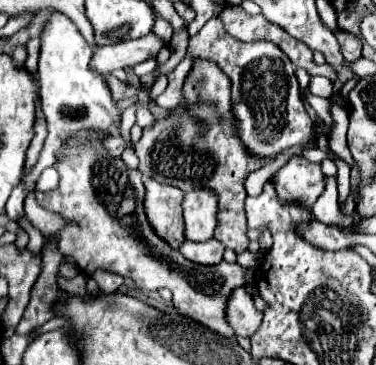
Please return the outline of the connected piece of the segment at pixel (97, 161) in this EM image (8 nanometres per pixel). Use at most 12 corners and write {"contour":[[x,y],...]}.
{"contour":[[75,132],[39,206],[87,276],[105,268],[235,336],[245,270],[191,264],[147,222],[141,172]]}

